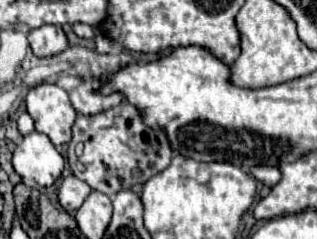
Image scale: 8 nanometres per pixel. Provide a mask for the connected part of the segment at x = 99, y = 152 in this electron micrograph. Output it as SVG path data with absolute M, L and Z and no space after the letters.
M126 100L96 116L78 116L74 136L68 144L68 164L74 176L86 182L92 190L108 196L114 196L122 188L132 188L138 192L144 180L168 168L170 160L172 150L168 148L164 132L148 128L140 120L140 112L136 112L136 108L132 108Z

